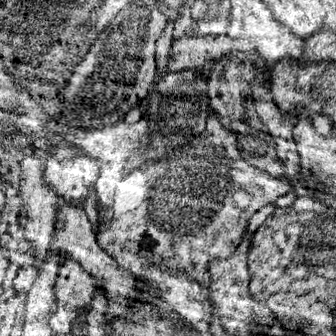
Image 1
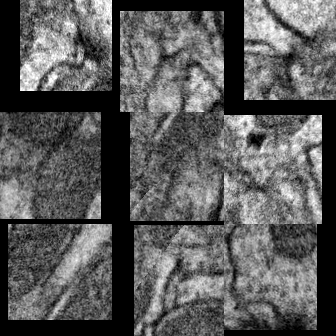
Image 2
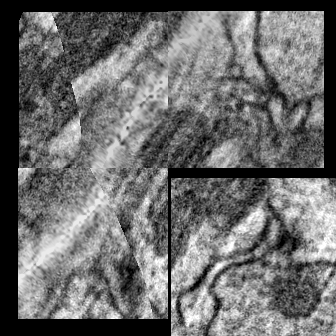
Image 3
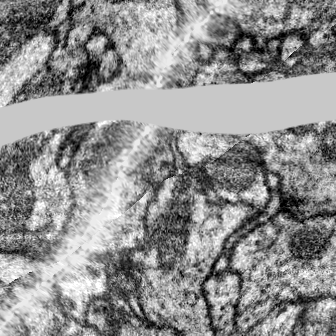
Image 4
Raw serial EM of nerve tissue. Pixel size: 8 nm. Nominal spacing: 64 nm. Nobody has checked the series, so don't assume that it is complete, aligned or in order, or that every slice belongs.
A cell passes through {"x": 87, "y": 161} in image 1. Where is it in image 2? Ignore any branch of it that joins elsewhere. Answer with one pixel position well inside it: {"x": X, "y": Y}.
{"x": 201, "y": 202}

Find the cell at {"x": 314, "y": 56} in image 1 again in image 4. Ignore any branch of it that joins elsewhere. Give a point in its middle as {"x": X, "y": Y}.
{"x": 254, "y": 61}

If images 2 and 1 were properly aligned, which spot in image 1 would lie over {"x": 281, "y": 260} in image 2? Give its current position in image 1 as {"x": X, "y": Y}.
{"x": 297, "y": 269}

